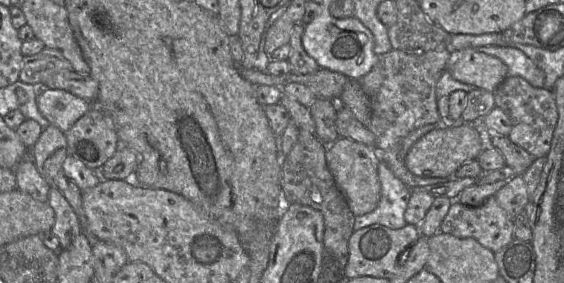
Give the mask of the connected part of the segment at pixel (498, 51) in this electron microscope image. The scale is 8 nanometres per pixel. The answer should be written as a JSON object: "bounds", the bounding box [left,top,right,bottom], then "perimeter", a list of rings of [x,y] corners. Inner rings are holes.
{"bounds":[476,46,544,88],"perimeter":[[[481,46],[476,49],[505,63],[508,76],[519,76],[534,87],[544,88],[544,72],[523,51],[505,46]]]}

